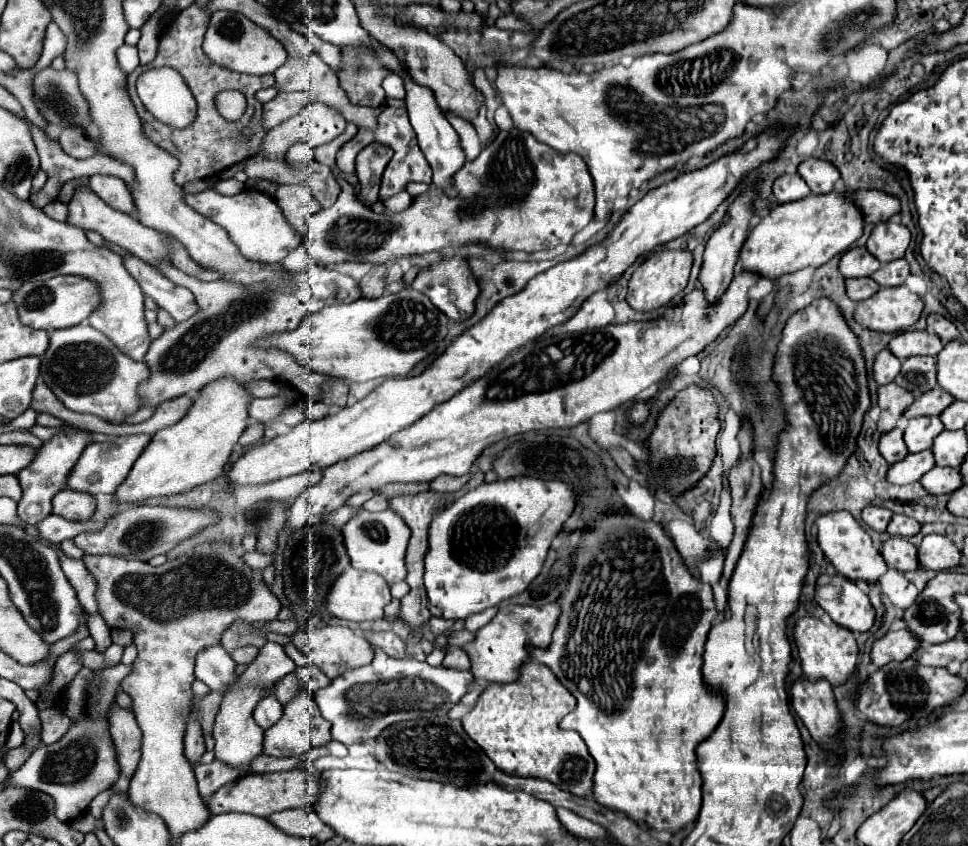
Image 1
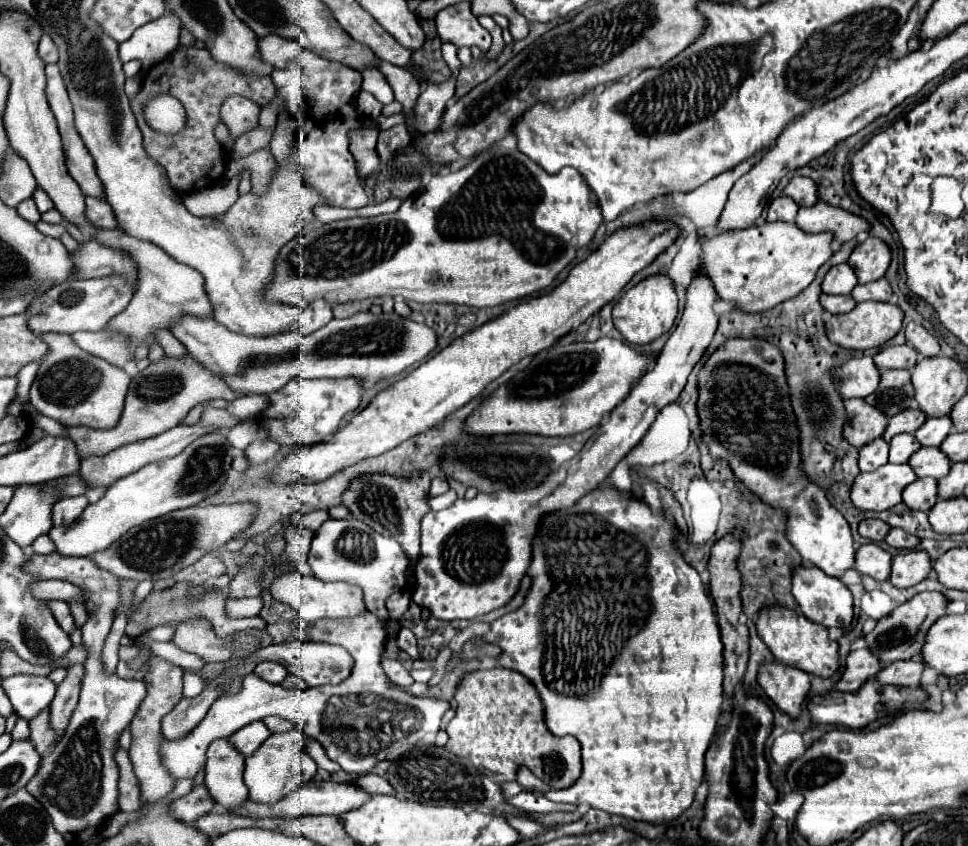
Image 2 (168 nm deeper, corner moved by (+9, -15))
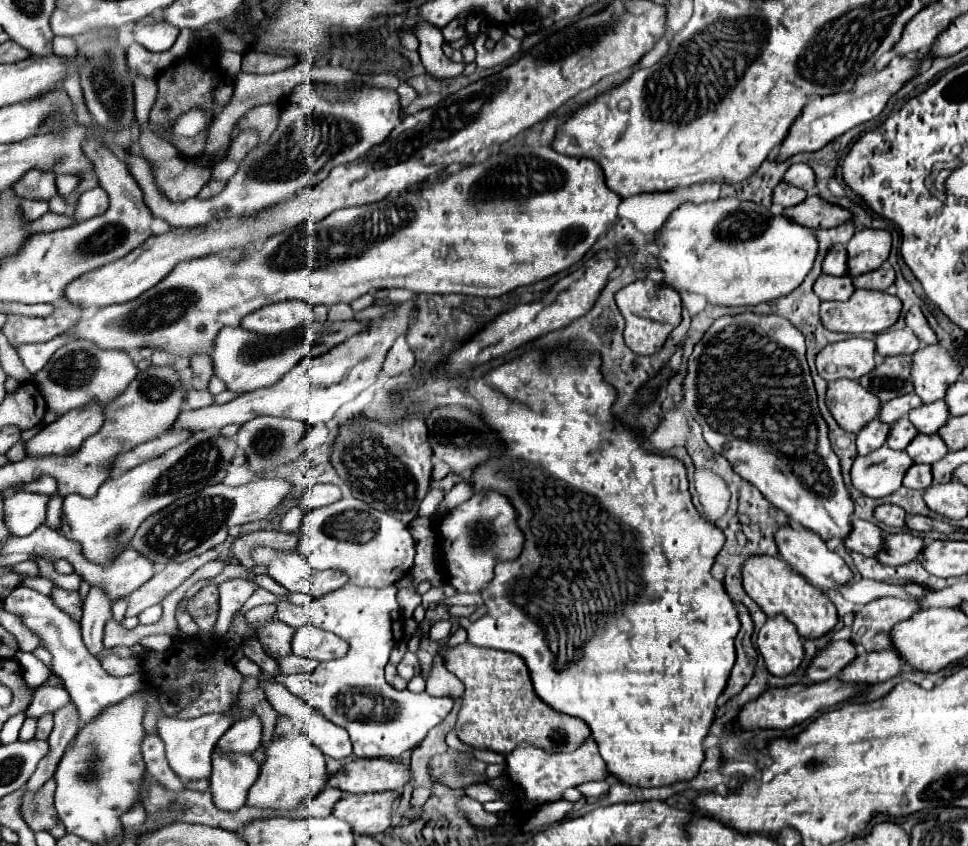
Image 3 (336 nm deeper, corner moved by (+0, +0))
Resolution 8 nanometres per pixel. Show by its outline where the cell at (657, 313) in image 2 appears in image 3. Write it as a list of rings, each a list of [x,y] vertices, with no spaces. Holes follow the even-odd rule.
[[[637,280],[615,294],[619,312],[625,318],[625,344],[639,356],[651,356],[661,350],[667,336],[681,322],[681,298],[675,290],[663,288],[653,280]]]

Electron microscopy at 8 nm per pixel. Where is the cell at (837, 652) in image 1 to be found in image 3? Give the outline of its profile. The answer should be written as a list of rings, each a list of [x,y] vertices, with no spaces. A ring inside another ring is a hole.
[[[747,556],[741,564],[743,588],[761,606],[761,610],[771,618],[775,614],[785,614],[799,630],[803,638],[819,638],[827,634],[837,624],[837,610],[825,592],[809,584],[799,572],[795,572],[787,562],[777,556]]]

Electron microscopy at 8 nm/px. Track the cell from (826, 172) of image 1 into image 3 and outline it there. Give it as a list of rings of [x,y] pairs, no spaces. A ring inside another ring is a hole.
[[[793,164],[793,166],[785,172],[783,180],[785,180],[787,184],[793,184],[793,186],[803,188],[803,190],[807,190],[807,192],[813,192],[813,190],[815,190],[815,174],[813,174],[813,170],[811,170],[807,164]]]

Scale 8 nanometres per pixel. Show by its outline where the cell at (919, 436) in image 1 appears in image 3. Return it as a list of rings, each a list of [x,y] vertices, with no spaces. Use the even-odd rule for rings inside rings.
[[[901,416],[901,420],[897,420],[887,436],[887,446],[895,448],[895,450],[905,450],[907,444],[917,436],[915,426],[909,422],[907,416]]]

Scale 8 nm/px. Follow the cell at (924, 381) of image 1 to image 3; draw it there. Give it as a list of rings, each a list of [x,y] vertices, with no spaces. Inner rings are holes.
[[[889,356],[867,376],[859,378],[859,384],[869,392],[875,392],[881,402],[889,402],[897,396],[913,392],[911,380],[911,356]]]

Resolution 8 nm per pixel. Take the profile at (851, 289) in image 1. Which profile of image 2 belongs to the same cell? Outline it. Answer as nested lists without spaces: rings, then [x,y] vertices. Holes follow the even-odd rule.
[[[822,295],[820,303],[828,313],[850,313],[856,307],[850,295]]]

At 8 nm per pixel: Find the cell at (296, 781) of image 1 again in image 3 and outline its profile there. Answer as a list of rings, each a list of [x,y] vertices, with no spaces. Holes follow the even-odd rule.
[[[385,758],[375,760],[351,760],[345,770],[333,774],[327,784],[343,788],[351,794],[363,792],[385,792],[385,790],[399,790],[411,780],[409,766],[401,762],[391,762]]]

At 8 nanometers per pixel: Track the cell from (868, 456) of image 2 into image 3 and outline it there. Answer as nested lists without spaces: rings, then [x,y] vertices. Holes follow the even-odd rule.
[[[871,420],[871,424],[867,424],[857,434],[857,452],[859,452],[859,456],[865,456],[865,454],[877,450],[879,446],[883,446],[887,436],[889,436],[889,426],[881,424],[879,420]]]

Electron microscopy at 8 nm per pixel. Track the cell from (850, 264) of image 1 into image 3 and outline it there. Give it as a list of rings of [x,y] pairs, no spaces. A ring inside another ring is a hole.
[[[835,244],[827,250],[827,256],[823,260],[823,272],[831,276],[847,276],[847,252],[845,246]]]

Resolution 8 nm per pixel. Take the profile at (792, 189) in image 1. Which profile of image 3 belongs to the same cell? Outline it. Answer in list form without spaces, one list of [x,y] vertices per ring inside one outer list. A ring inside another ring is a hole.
[[[781,182],[775,186],[775,192],[773,192],[773,204],[779,206],[783,204],[781,208],[789,208],[789,206],[795,206],[795,204],[801,204],[803,200],[807,198],[807,192],[801,190],[801,188],[795,188],[787,182]]]

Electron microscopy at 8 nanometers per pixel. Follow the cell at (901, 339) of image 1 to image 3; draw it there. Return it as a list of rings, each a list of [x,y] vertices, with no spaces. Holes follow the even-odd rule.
[[[909,328],[881,332],[881,334],[877,334],[875,344],[877,344],[877,354],[883,358],[901,354],[912,355],[919,348],[919,340],[917,340],[917,336],[911,334]]]

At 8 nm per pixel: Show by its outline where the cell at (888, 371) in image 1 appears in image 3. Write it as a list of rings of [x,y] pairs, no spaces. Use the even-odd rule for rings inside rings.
[[[847,338],[843,342],[829,344],[817,354],[817,372],[827,382],[839,378],[859,380],[875,366],[875,342],[869,338]]]

